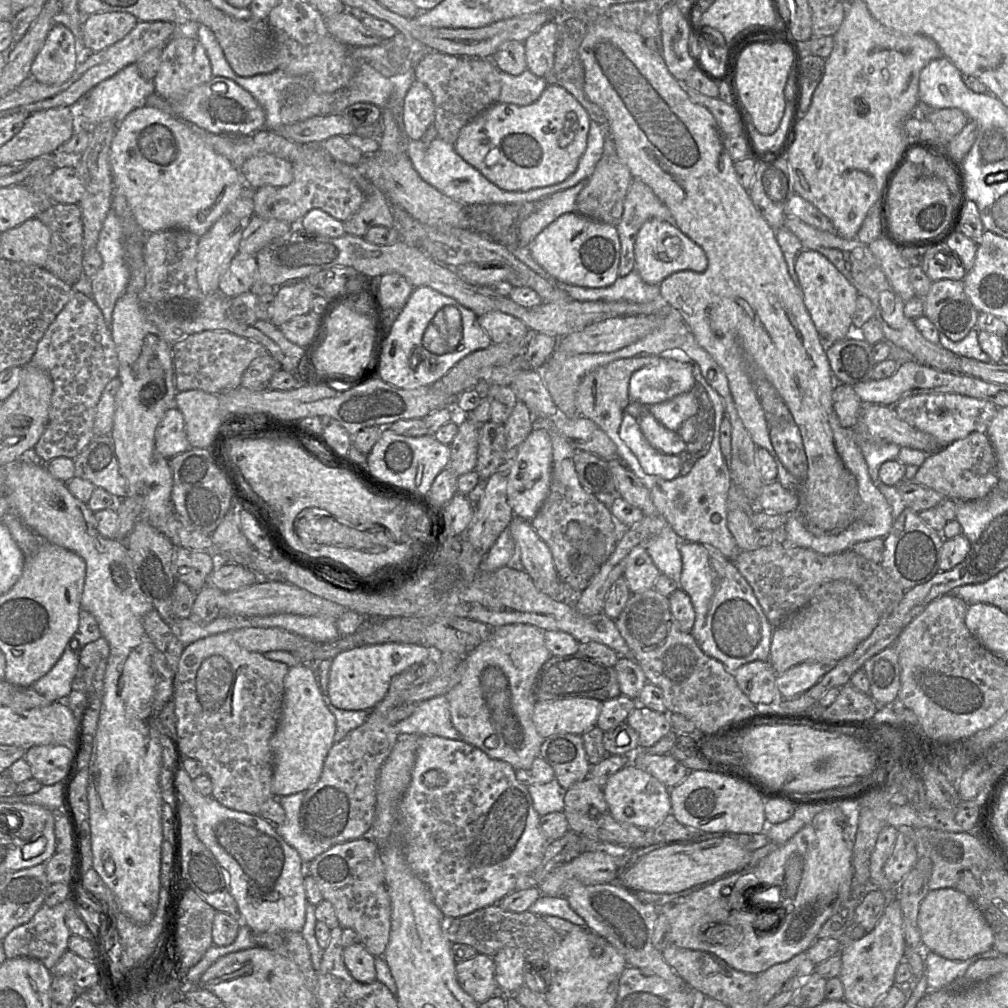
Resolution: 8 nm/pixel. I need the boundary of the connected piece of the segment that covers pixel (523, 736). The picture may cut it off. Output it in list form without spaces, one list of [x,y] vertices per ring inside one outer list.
[[[524,623],[507,624],[499,628],[493,628],[490,636],[473,649],[467,656],[465,656],[465,658],[456,667],[452,674],[452,687],[444,695],[449,704],[452,724],[460,734],[461,740],[482,750],[491,759],[507,762],[515,770],[529,769],[532,766],[533,761],[539,757],[540,748],[544,742],[544,738],[539,735],[532,720],[534,706],[537,702],[533,694],[533,684],[539,670],[551,657],[552,655],[545,645],[545,630],[531,624]]]

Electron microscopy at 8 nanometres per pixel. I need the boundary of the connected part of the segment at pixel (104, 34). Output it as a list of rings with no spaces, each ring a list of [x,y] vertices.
[[[96,12],[82,22],[81,58],[84,53],[96,52],[123,39],[138,23],[128,12]]]

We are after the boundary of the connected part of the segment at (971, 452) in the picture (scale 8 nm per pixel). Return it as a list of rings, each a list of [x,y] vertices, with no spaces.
[[[972,432],[967,437],[927,455],[914,478],[912,480],[904,478],[901,483],[927,486],[946,499],[975,501],[987,497],[1000,480],[995,450],[986,433]]]

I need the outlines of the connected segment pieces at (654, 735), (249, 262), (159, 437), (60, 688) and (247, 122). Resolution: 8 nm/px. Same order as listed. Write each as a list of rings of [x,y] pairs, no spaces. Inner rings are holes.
[[[637,706],[629,714],[626,723],[637,732],[639,749],[648,749],[671,732],[672,726],[665,713]]]
[[[238,253],[219,281],[218,291],[227,299],[250,291],[255,284],[255,255]]]
[[[178,409],[167,410],[156,427],[155,448],[168,460],[190,449],[185,421]]]
[[[67,645],[53,668],[37,680],[32,688],[51,702],[65,701],[72,692],[72,682],[79,668],[79,651]]]
[[[218,76],[190,90],[184,97],[168,101],[175,116],[215,134],[250,135],[266,128],[266,113],[254,96],[233,80]]]

